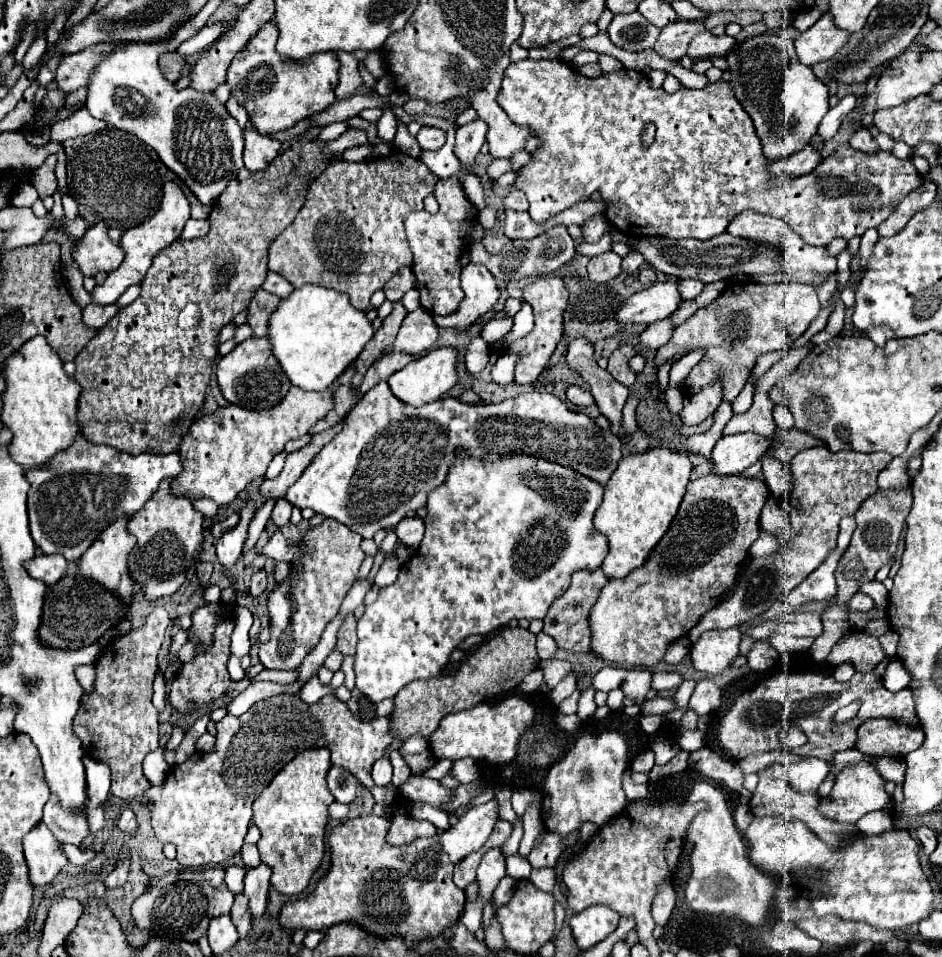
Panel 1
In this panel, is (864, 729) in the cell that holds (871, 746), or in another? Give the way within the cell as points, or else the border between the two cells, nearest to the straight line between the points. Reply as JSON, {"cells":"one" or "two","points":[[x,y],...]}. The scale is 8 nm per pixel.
{"cells":"one","points":[[868,738]]}

